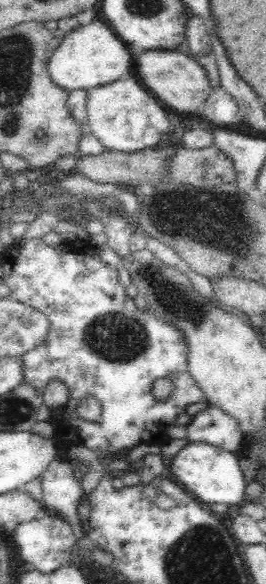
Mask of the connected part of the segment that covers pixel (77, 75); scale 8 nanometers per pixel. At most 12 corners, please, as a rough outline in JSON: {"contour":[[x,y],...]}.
{"contour":[[104,20],[65,34],[49,59],[69,92],[125,77],[133,49]]}

